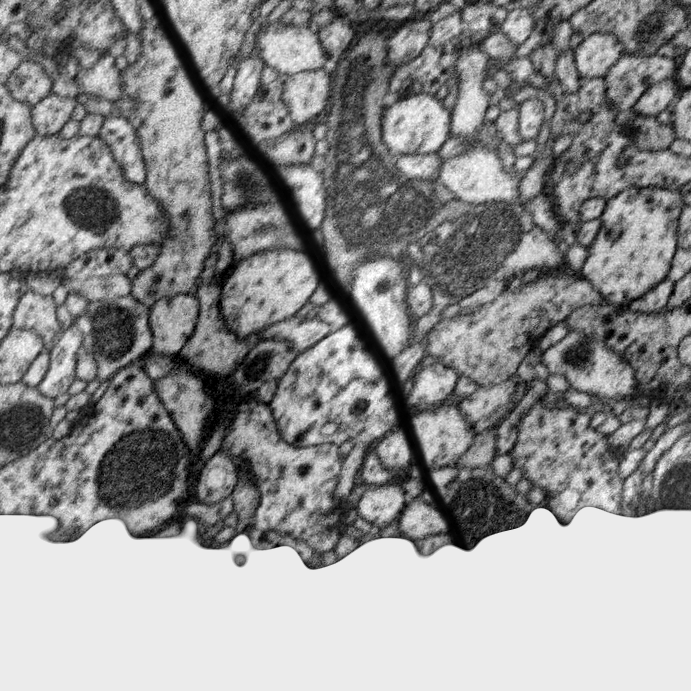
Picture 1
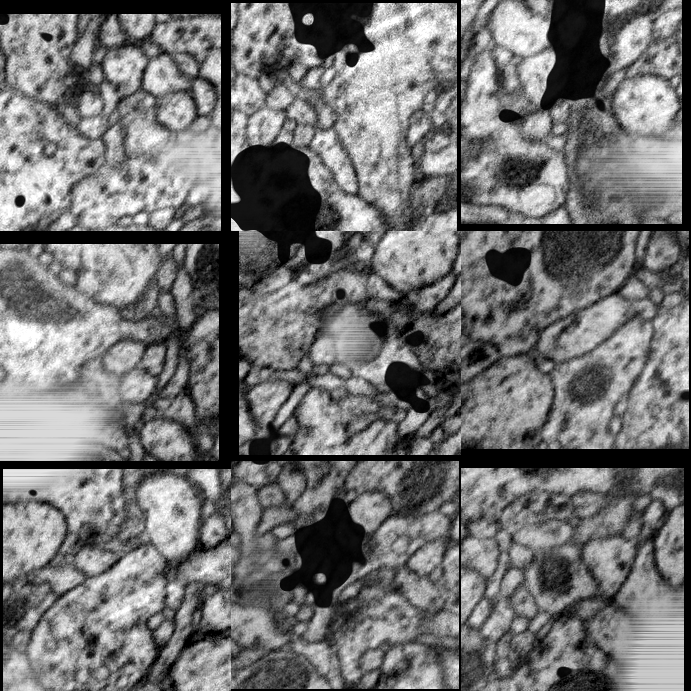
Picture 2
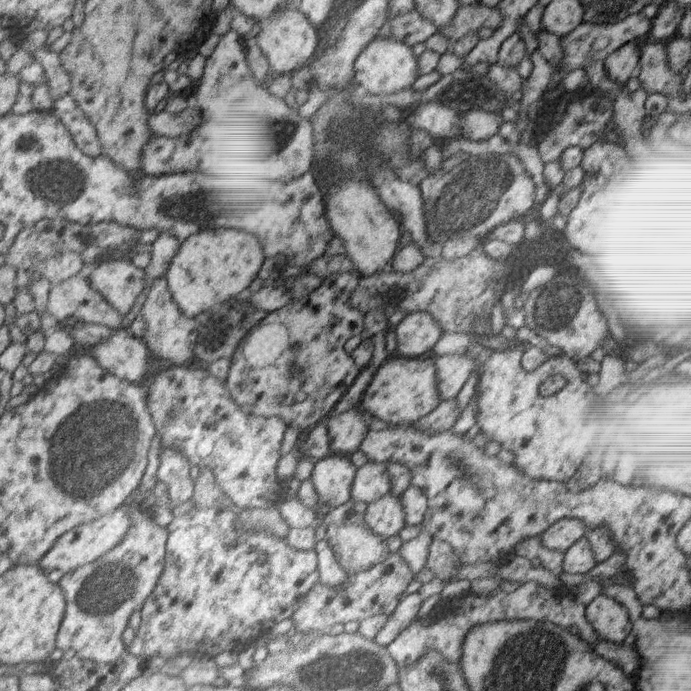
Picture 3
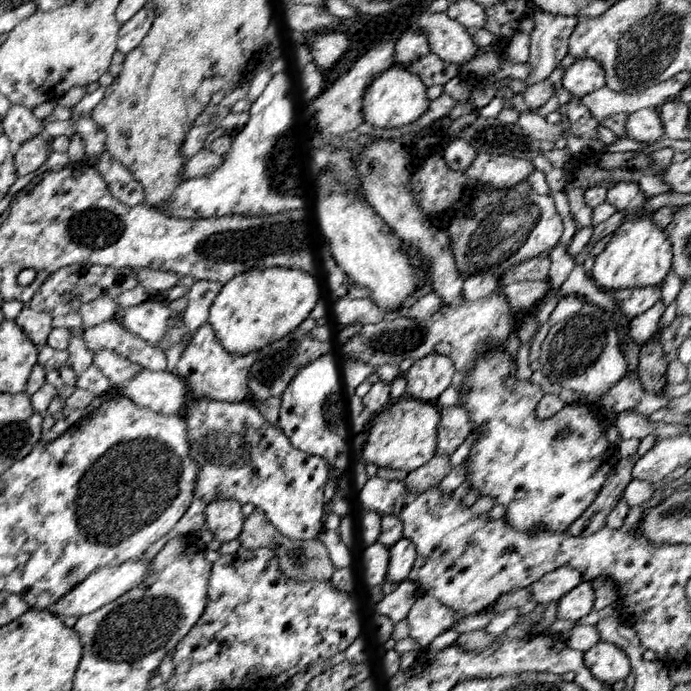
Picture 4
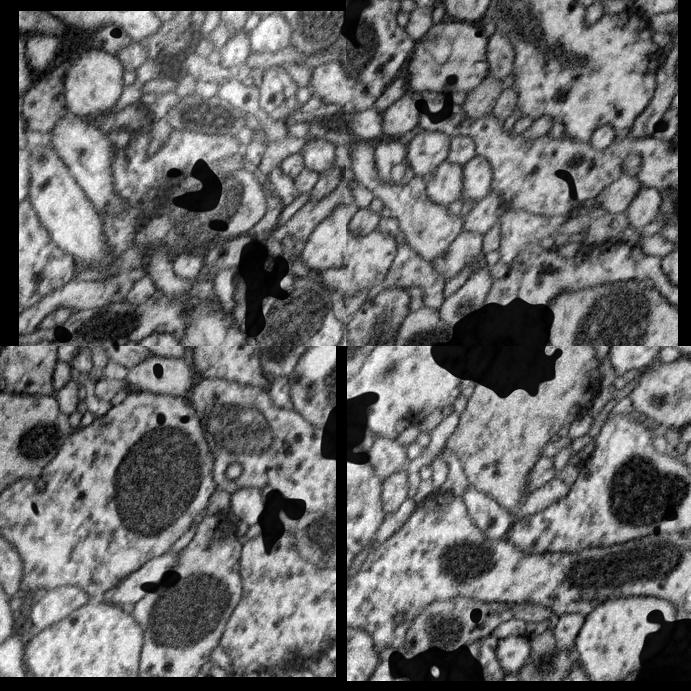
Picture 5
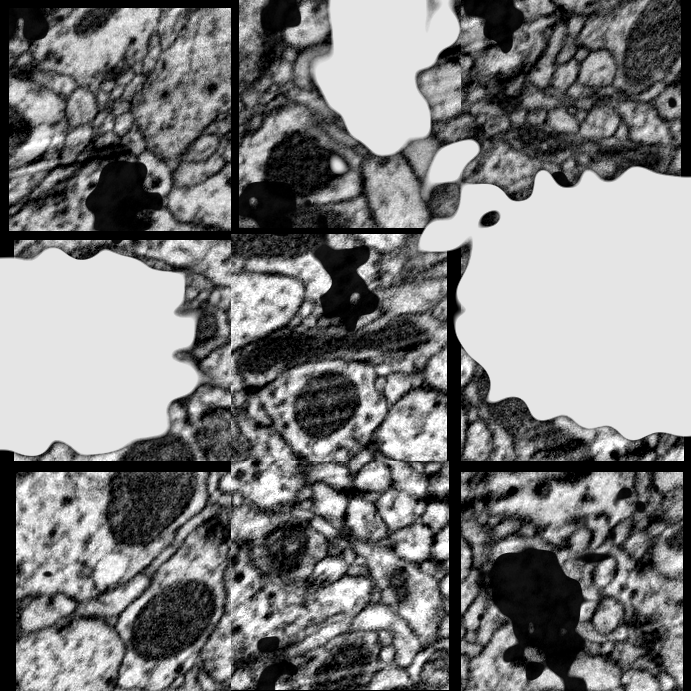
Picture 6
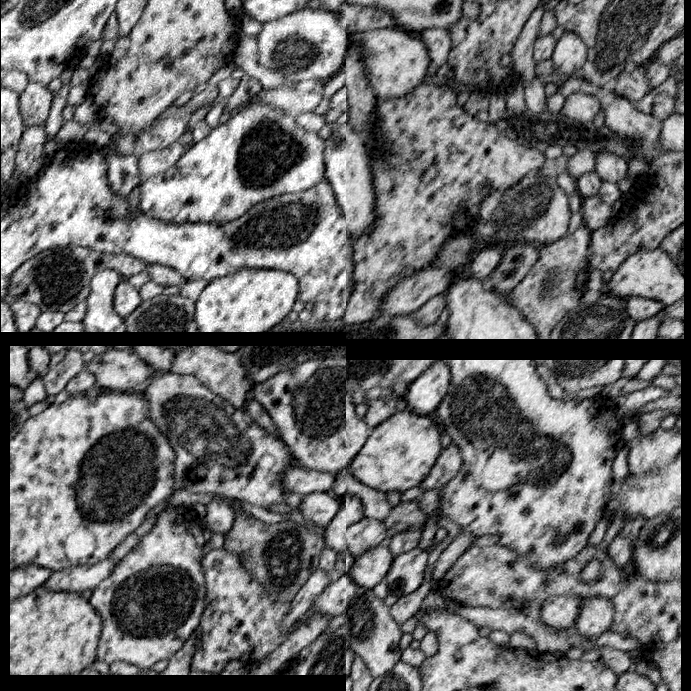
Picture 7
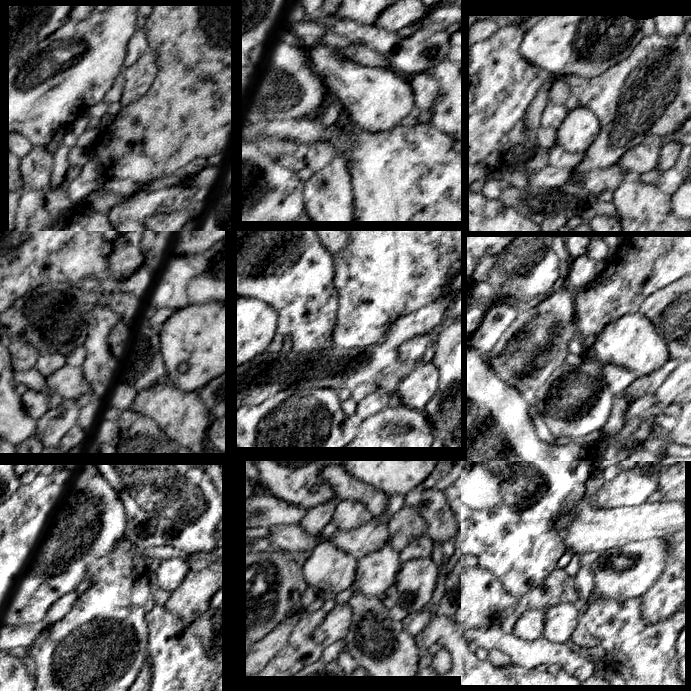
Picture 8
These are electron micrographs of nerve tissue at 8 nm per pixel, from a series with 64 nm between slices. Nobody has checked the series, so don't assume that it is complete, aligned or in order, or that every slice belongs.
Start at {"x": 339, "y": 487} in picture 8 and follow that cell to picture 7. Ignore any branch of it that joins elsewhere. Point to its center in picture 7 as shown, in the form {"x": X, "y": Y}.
{"x": 376, "y": 508}

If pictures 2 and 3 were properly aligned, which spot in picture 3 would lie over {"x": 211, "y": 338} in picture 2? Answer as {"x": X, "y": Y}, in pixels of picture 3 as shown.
{"x": 655, "y": 513}

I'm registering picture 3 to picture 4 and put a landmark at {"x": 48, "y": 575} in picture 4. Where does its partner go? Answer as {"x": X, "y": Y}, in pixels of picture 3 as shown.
{"x": 29, "y": 533}

